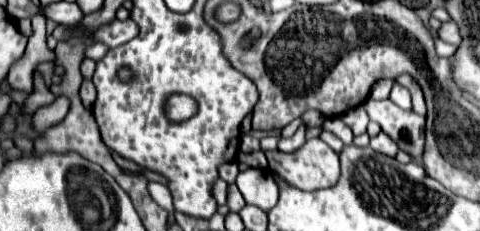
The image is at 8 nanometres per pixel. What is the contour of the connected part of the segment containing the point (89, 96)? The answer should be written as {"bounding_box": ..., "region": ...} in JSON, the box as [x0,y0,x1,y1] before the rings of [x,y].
{"bounding_box":[80,79,96,108],"region":[[[83,79],[80,88],[80,98],[85,108],[91,108],[96,100],[96,88],[92,80]]]}

